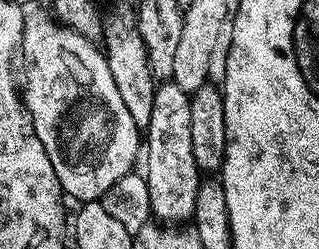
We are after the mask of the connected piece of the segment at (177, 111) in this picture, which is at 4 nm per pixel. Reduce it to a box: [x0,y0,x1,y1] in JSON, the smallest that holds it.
[145,81,203,226]

